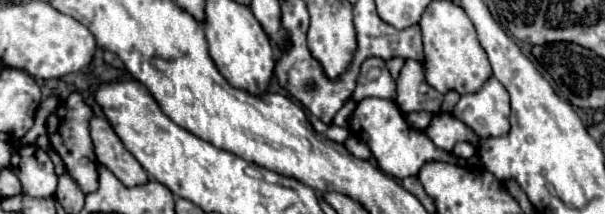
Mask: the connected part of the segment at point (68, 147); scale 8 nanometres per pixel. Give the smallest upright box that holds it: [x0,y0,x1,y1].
[48,93,96,193]

